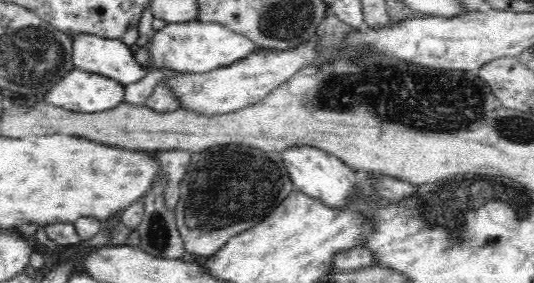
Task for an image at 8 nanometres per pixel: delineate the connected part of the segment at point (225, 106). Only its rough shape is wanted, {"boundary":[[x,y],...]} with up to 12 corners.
{"boundary":[[312,44],[165,73],[176,110],[231,115],[314,59]]}

